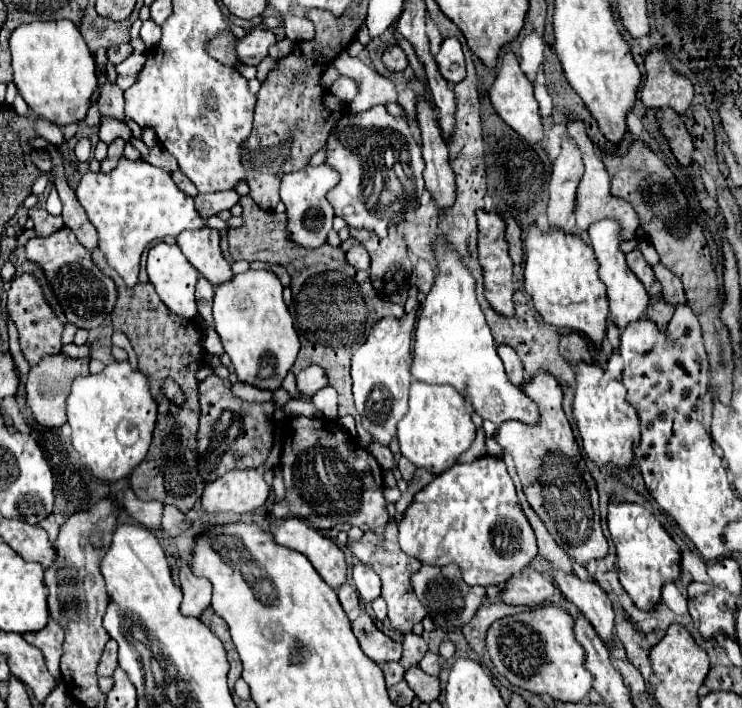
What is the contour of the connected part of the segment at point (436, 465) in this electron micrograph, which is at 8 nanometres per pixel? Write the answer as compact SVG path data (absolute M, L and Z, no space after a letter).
M420 381L410 385L410 405L406 415L398 421L400 451L410 463L438 475L456 463L474 441L474 435L476 427L470 421L466 399L452 385L430 385Z

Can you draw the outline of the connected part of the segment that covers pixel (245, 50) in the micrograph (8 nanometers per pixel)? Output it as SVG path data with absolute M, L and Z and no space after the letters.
M254 27L248 31L244 39L238 39L236 43L236 53L238 59L244 65L260 65L262 59L268 57L268 49L276 43L276 35L270 29L260 29Z

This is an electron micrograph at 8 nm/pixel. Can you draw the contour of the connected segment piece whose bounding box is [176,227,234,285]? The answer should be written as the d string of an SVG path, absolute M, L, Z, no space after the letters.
M202 227L196 231L184 231L176 237L178 247L186 259L212 283L220 285L228 281L234 273L230 263L224 259L220 249L220 231L212 227Z

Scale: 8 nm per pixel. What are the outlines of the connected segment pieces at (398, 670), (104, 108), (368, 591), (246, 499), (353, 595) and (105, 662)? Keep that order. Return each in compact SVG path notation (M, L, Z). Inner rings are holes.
M396 661L382 665L382 671L384 671L384 677L386 677L386 685L388 687L396 685L404 677L404 667L400 663L396 663Z
M98 77L100 83L100 113L104 117L114 117L124 121L124 97L122 97L122 89L118 85L110 85L106 81L106 77Z
M364 563L354 565L352 579L364 603L372 603L374 599L380 597L380 577L372 569L368 569Z
M232 469L220 479L206 483L202 493L204 511L248 513L264 505L270 487L258 469Z
M344 583L336 593L338 593L338 599L346 613L350 613L354 607L358 607L358 593L354 591L354 587L350 583Z
M110 639L110 641L106 643L104 655L102 655L100 665L98 665L98 675L100 675L100 677L112 677L112 673L116 671L116 667L118 667L118 663L116 663L116 649L118 649L116 641Z

